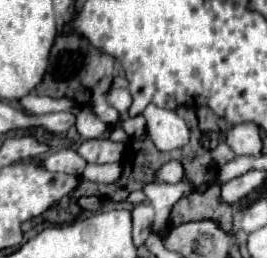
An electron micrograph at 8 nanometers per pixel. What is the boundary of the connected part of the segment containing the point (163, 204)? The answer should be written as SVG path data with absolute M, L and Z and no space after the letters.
M154 182L154 184L148 184L148 186L144 188L146 196L148 196L150 202L154 204L154 208L158 210L158 218L156 218L158 230L164 228L172 206L174 206L182 196L186 196L190 190L192 190L192 186L190 186L188 182L178 182L178 184L156 184L156 182Z

